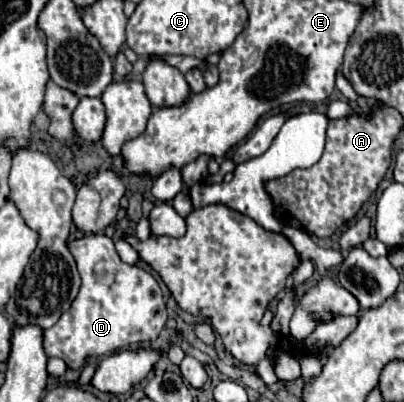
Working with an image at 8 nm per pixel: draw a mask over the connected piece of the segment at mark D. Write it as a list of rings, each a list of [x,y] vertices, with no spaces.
[[[90,234],[90,236],[82,236],[76,238],[68,244],[70,252],[76,258],[78,264],[78,272],[82,276],[82,286],[78,296],[74,298],[72,306],[60,316],[60,320],[44,330],[44,350],[48,356],[58,356],[62,358],[68,368],[76,370],[82,368],[86,364],[88,356],[102,356],[102,354],[110,354],[118,348],[124,348],[132,342],[152,342],[158,338],[160,330],[166,326],[166,304],[162,300],[162,290],[158,286],[158,282],[154,280],[154,276],[138,266],[128,266],[120,260],[116,248],[114,248],[114,240],[106,234]]]

